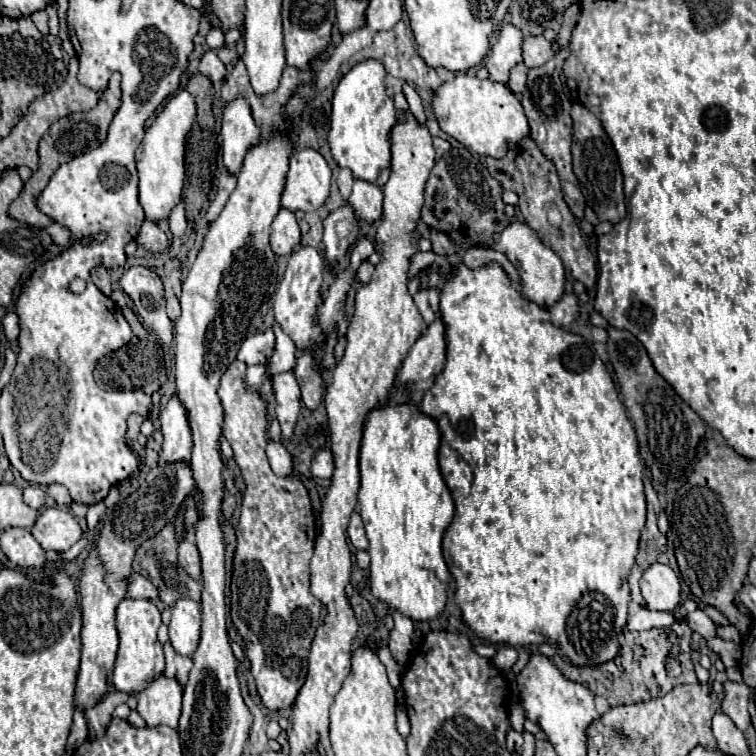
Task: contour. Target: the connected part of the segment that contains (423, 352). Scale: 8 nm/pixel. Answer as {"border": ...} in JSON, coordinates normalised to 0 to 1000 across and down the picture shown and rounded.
{"border":[[[578,414],[575,425],[562,433],[557,446],[541,462],[528,493],[525,507],[544,512],[546,533],[560,528],[560,520],[573,512],[575,499],[589,483],[589,427]]]}

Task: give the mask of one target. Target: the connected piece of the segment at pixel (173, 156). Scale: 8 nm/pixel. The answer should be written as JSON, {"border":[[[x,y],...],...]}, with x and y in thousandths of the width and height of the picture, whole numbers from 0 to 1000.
{"border":[[[237,118],[229,123],[192,173],[192,181],[180,198],[180,221],[184,221],[184,266],[192,276],[192,287],[210,295],[221,290],[226,276],[237,269],[245,242],[245,181],[253,173],[261,155],[261,142],[250,120]]]}

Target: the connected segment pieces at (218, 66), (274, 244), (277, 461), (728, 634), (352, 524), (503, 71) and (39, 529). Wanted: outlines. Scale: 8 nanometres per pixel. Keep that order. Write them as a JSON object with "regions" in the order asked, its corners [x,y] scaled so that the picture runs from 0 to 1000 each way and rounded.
{"regions":[[[[276,65],[276,67],[266,75],[263,94],[266,94],[271,102],[276,102],[282,110],[295,107],[298,97],[300,97],[300,91],[298,91],[295,81],[287,75],[287,67],[282,67],[282,65]]],[[[369,276],[358,295],[358,329],[364,337],[382,337],[398,321],[396,298],[382,276]]],[[[356,583],[353,586],[353,604],[356,604],[358,620],[361,620],[364,628],[369,628],[369,631],[388,631],[390,628],[388,610],[385,610],[380,594],[372,586]]],[[[951,828],[951,841],[959,848],[972,848],[974,852],[981,851],[978,835],[970,828]]],[[[467,679],[467,681],[464,681],[464,689],[462,689],[462,700],[459,700],[459,705],[462,705],[464,718],[467,718],[472,726],[485,726],[488,716],[485,716],[485,710],[483,710],[483,700],[480,700],[480,692],[478,692],[475,679]]],[[[671,30],[663,44],[657,57],[652,60],[649,70],[644,73],[644,91],[647,91],[647,104],[657,110],[671,110],[673,94],[692,81],[689,75],[689,57],[692,57],[692,44]]],[[[62,671],[49,684],[41,708],[52,716],[60,729],[83,731],[107,713],[110,700],[104,697],[102,687],[91,673]]]]}

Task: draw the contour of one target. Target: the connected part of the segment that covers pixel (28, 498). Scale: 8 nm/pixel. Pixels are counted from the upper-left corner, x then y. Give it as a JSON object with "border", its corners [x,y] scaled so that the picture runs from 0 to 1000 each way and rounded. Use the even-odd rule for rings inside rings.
{"border":[[[36,642],[30,647],[30,663],[44,673],[54,673],[60,668],[60,649],[52,642]]]}

